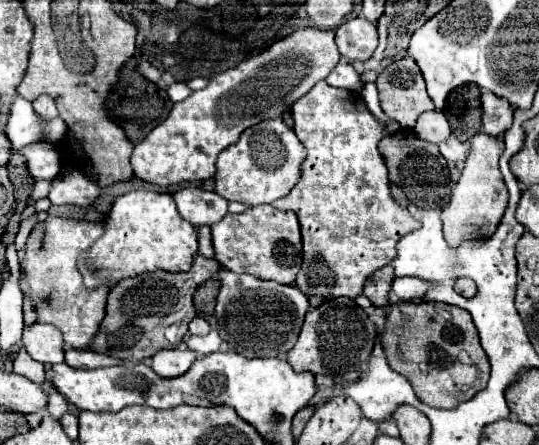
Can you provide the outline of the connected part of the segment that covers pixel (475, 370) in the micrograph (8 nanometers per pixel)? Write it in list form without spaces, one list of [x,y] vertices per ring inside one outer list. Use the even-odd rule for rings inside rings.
[[[398,301],[390,305],[382,347],[388,365],[404,375],[418,399],[430,407],[456,407],[456,403],[468,401],[484,389],[490,377],[490,363],[480,349],[470,313],[448,303]],[[396,325],[402,325],[402,331],[394,331]]]

